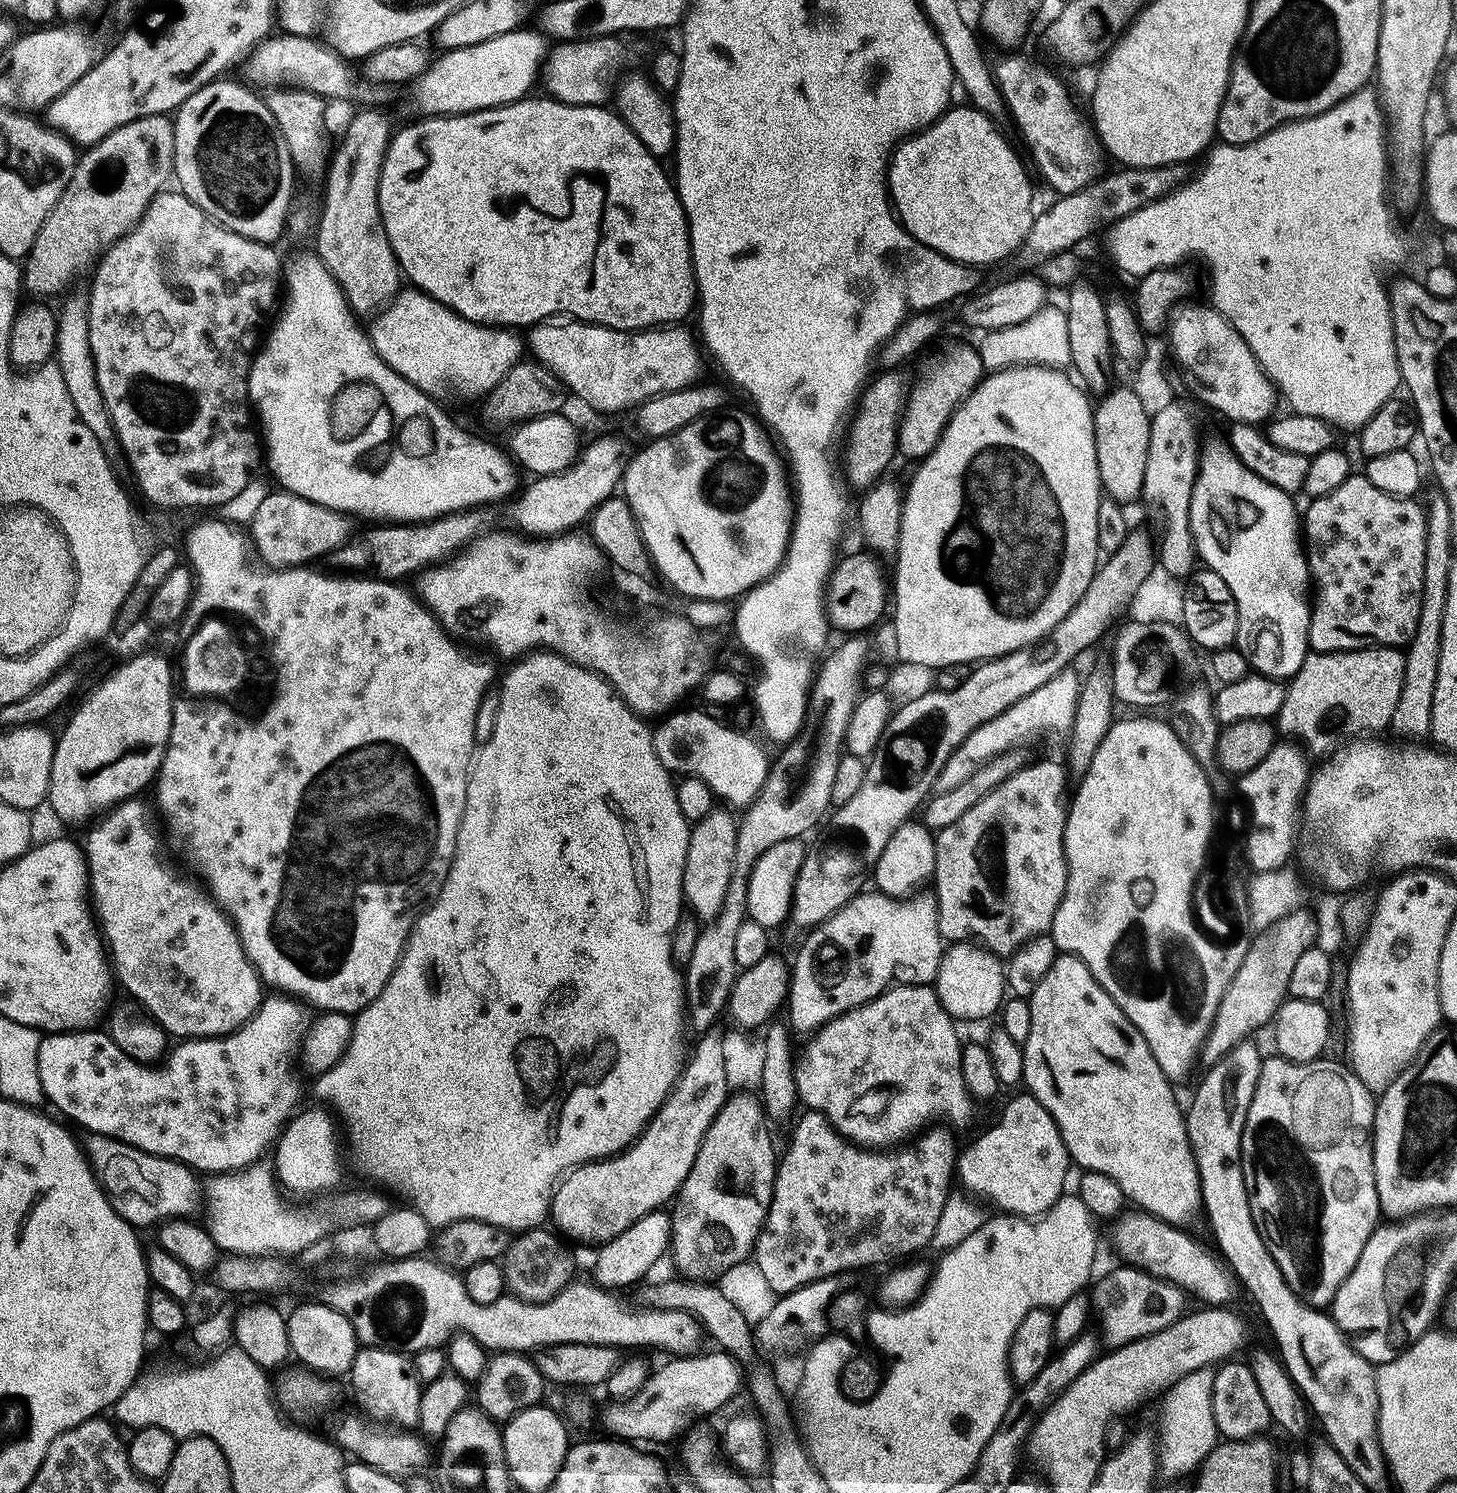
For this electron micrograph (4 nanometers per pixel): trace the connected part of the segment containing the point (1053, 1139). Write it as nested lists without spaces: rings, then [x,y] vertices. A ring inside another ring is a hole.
[[[1030,1094],[1023,1095],[1014,1097],[1001,1110],[1000,1121],[989,1132],[982,1133],[961,1154],[960,1161],[955,1161],[954,1172],[959,1183],[961,1180],[973,1197],[985,1196],[986,1199],[992,1200],[993,1206],[996,1207],[993,1209],[1009,1216],[1035,1218],[1044,1215],[1059,1196],[1065,1195],[1064,1179],[1068,1176],[1068,1168],[1070,1169],[1070,1157],[1054,1118],[1050,1118],[1050,1110],[1046,1110],[1046,1106],[1038,1102],[1038,1098]]]

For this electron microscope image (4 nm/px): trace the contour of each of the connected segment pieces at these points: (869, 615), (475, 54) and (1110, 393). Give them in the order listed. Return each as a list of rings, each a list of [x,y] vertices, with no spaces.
[[[866,550],[859,551],[846,557],[843,555],[833,565],[825,585],[825,612],[829,627],[844,632],[842,634],[860,634],[881,616],[886,606],[886,582],[879,559]]]
[[[524,31],[504,33],[478,45],[445,51],[437,60],[435,57],[411,85],[417,106],[425,108],[428,114],[459,114],[525,99],[531,93],[528,91],[532,83],[537,83],[546,56],[546,40],[539,31]]]
[[[1109,387],[1095,401],[1092,421],[1094,422],[1094,446],[1098,458],[1100,487],[1109,497],[1119,501],[1141,499],[1146,474],[1146,454],[1150,450],[1150,426],[1152,418],[1143,410],[1135,387]]]

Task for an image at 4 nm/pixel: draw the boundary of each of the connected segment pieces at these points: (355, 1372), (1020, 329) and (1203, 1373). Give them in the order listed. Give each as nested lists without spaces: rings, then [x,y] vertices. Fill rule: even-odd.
[[[361,1347],[356,1353],[352,1363],[350,1379],[352,1379],[352,1392],[356,1395],[356,1404],[365,1417],[376,1422],[383,1422],[388,1426],[395,1426],[400,1430],[412,1430],[419,1422],[419,1400],[422,1389],[422,1381],[416,1377],[416,1372],[412,1369],[409,1357],[403,1351],[390,1348],[369,1348]],[[392,1408],[408,1408],[408,1416],[404,1412],[395,1412]]]
[[[1046,304],[1026,322],[987,332],[982,338],[976,349],[984,368],[990,372],[1011,367],[1027,367],[1030,364],[1061,370],[1071,365],[1070,336],[1067,333],[1066,316],[1060,306]]]
[[[1211,1367],[1199,1368],[1167,1390],[1168,1398],[1160,1412],[1160,1432],[1158,1431],[1158,1472],[1161,1477],[1195,1473],[1210,1450],[1216,1447],[1218,1433],[1212,1409],[1213,1373]]]

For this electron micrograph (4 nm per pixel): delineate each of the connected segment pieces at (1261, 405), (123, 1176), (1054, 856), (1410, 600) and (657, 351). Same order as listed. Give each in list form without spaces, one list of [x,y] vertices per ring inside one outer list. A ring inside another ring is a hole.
[[[1182,302],[1170,311],[1166,322],[1168,328],[1167,345],[1182,372],[1187,386],[1193,394],[1208,407],[1220,412],[1231,423],[1261,425],[1273,417],[1277,411],[1278,390],[1260,368],[1260,363],[1254,358],[1253,351],[1246,344],[1233,326],[1219,311],[1206,305]]]
[[[88,1132],[85,1137],[82,1140],[84,1155],[100,1189],[107,1194],[113,1210],[133,1228],[151,1229],[166,1220],[191,1217],[191,1212],[202,1204],[202,1184],[200,1188],[197,1173],[180,1160],[155,1156],[106,1134]]]
[[[1040,760],[1029,763],[1027,767],[1018,770],[1012,777],[1006,778],[998,787],[990,790],[982,799],[966,814],[962,814],[956,824],[942,828],[936,836],[936,874],[934,877],[934,897],[937,906],[937,925],[940,934],[948,942],[972,942],[983,946],[987,951],[1007,958],[1020,947],[1027,944],[1035,936],[1045,935],[1052,927],[1052,919],[1062,902],[1062,894],[1066,890],[1066,878],[1068,877],[1068,863],[1064,857],[1064,818],[1066,815],[1066,796],[1064,791],[1070,782],[1069,773],[1065,765],[1056,760]]]
[[[1353,474],[1346,478],[1346,482],[1342,482],[1342,486],[1338,486],[1338,490],[1330,490],[1330,494],[1325,496],[1315,497],[1311,501],[1312,505],[1308,509],[1303,509],[1302,512],[1302,543],[1306,549],[1306,555],[1308,557],[1308,571],[1310,573],[1311,583],[1314,585],[1314,603],[1311,605],[1311,616],[1309,618],[1309,634],[1308,634],[1308,646],[1311,651],[1314,652],[1349,652],[1355,648],[1390,648],[1393,646],[1407,645],[1415,633],[1415,628],[1418,626],[1420,607],[1422,606],[1422,594],[1423,594],[1423,570],[1426,566],[1426,542],[1427,542],[1427,515],[1423,507],[1420,508],[1416,505],[1415,499],[1407,496],[1391,496],[1386,494],[1382,490],[1378,490],[1378,486],[1374,486],[1374,482],[1370,482],[1362,474]]]
[[[573,321],[565,322],[541,322],[533,325],[526,334],[526,344],[530,353],[535,358],[537,363],[543,364],[548,371],[555,377],[558,377],[565,387],[572,393],[572,391],[590,407],[600,412],[618,412],[628,407],[637,407],[642,401],[648,400],[652,396],[660,396],[662,393],[673,392],[674,390],[689,388],[699,381],[699,374],[702,370],[702,352],[699,343],[695,340],[693,331],[680,328],[684,326],[657,326],[652,329],[619,329],[612,327],[602,327],[600,324],[590,324],[588,321]]]

